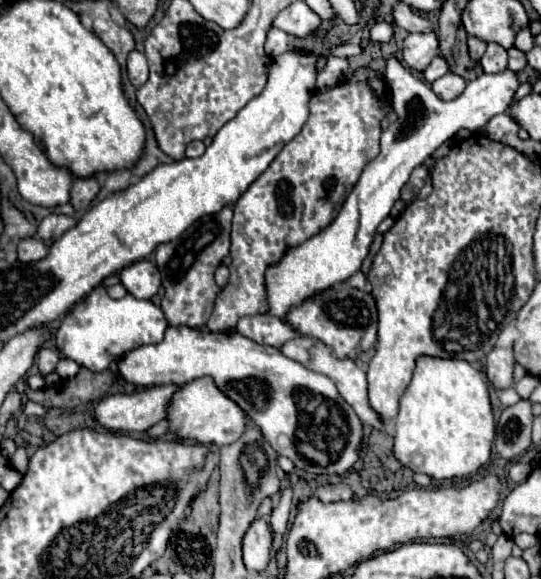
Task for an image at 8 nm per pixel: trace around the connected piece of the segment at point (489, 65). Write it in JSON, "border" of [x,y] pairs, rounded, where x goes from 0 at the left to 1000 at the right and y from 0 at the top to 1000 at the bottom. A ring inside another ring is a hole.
{"border":[[[913,73],[902,76],[902,86],[898,93],[891,97],[891,117],[895,124],[928,124],[939,117],[939,97],[935,97],[935,86]]]}

